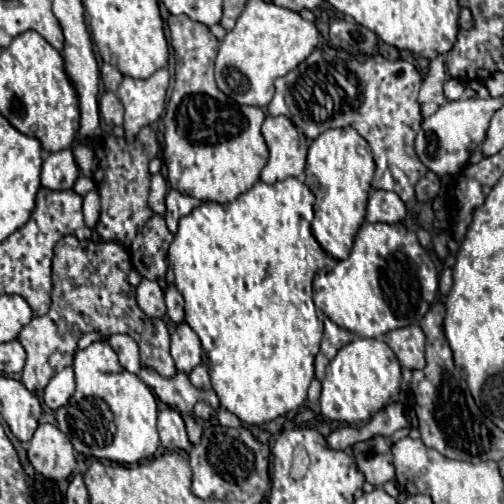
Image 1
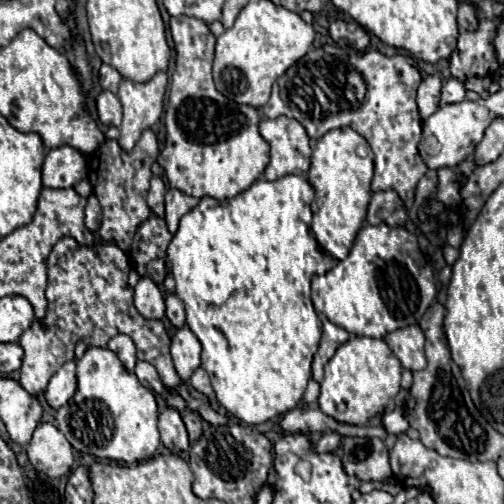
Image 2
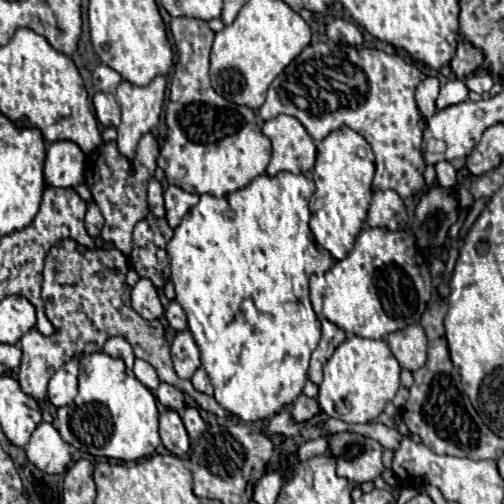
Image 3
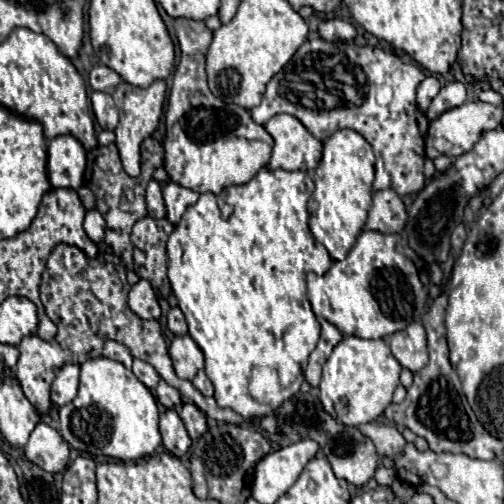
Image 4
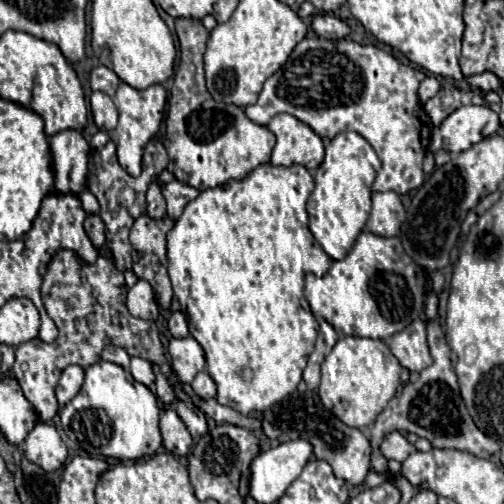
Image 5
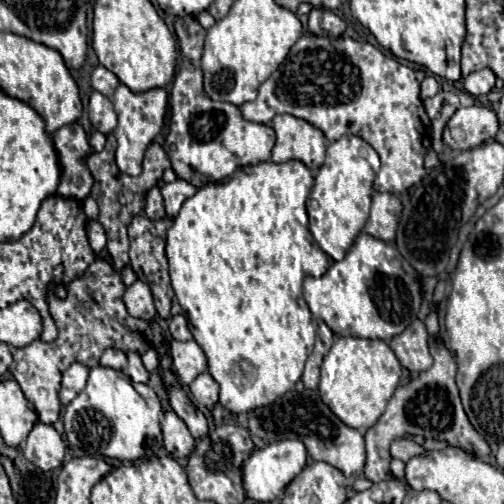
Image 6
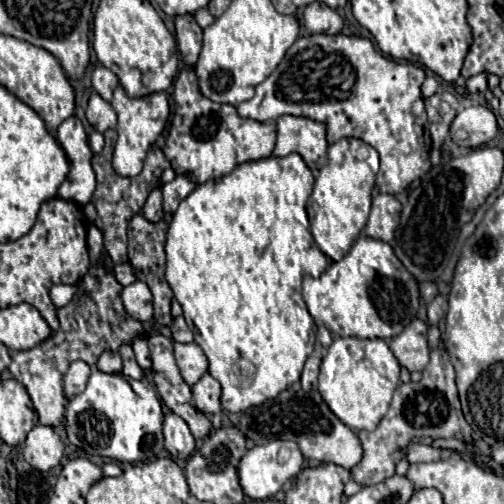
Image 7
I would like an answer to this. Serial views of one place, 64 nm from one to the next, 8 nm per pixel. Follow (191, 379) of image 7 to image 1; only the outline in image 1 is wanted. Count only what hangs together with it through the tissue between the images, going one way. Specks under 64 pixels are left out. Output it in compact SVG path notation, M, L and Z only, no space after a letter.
M182 322L176 332L172 334L172 358L176 362L176 368L184 374L190 374L192 368L196 368L200 364L200 356L202 356L202 346L200 340L196 336L196 332Z

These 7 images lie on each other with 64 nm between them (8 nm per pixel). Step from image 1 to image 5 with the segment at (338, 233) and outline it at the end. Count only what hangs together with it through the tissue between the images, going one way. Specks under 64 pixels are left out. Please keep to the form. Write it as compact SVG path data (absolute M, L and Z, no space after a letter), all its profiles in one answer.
M342 132L326 144L326 156L314 175L315 188L308 199L307 212L310 232L332 260L342 260L352 248L358 234L364 230L364 224L371 210L372 182L376 176L372 163L376 161L377 156L372 146L356 132Z

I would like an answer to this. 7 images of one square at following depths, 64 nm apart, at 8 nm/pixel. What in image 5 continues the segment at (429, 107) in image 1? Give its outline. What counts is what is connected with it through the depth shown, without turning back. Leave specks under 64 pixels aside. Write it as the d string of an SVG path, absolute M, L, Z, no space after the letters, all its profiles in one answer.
M426 76L426 78L422 80L422 84L420 84L420 90L418 90L420 102L424 104L428 98L436 96L436 92L438 92L438 90L440 90L440 84L438 84L438 80L436 80L434 76Z

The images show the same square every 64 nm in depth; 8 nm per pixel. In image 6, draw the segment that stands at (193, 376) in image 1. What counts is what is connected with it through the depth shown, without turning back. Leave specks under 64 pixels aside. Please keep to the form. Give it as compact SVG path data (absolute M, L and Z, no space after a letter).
M200 374L192 384L190 384L190 392L194 396L194 400L198 402L198 406L202 408L214 408L218 404L218 382L208 374Z

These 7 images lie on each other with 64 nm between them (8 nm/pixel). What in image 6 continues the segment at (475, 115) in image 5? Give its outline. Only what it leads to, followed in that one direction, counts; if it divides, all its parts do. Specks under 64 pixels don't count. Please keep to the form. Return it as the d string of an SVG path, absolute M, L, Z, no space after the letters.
M468 106L456 110L444 130L444 142L454 150L468 150L492 140L498 132L498 118L490 108Z

